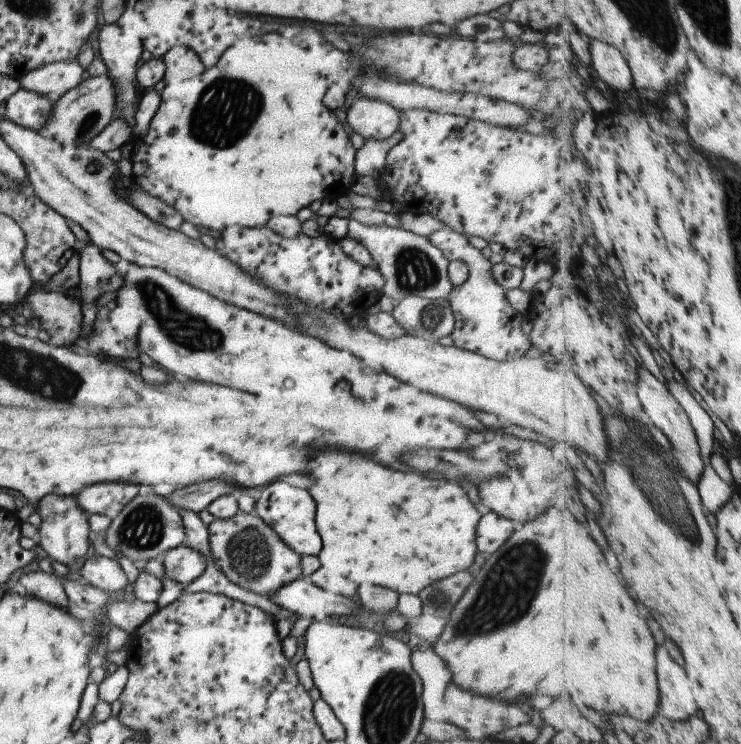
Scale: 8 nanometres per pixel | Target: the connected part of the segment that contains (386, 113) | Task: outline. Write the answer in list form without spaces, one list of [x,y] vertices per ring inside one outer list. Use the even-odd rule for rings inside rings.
[[[360,96],[345,111],[346,125],[351,133],[360,134],[365,140],[386,140],[398,130],[398,111],[382,100]]]

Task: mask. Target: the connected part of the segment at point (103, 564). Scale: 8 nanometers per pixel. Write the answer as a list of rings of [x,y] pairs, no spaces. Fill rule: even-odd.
[[[99,554],[86,559],[79,575],[94,588],[108,592],[118,592],[128,584],[127,574],[119,561]]]

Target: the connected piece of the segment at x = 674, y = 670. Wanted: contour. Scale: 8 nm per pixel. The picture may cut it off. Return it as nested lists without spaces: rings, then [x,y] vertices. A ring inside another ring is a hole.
[[[663,646],[656,648],[655,660],[658,686],[664,692],[664,710],[660,714],[676,721],[688,720],[698,712],[698,704],[684,666],[680,666]]]

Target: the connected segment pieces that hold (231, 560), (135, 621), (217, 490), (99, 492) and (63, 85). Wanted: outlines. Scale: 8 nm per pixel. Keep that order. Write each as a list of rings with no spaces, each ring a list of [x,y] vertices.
[[[240,510],[228,520],[215,519],[208,528],[212,562],[232,584],[267,597],[278,588],[303,577],[303,557],[288,548],[254,510],[249,513]]]
[[[136,598],[132,604],[125,600],[115,601],[112,604],[106,602],[108,618],[117,626],[133,634],[145,620],[158,609],[157,602],[142,602]]]
[[[210,480],[210,482],[202,482],[202,484],[194,484],[194,486],[188,486],[188,488],[174,490],[166,498],[179,511],[190,510],[190,512],[198,514],[201,510],[207,510],[210,503],[216,500],[220,494],[230,494],[230,492],[232,492],[232,486]]]
[[[94,484],[84,488],[76,497],[76,502],[88,515],[104,514],[113,519],[136,494],[136,484]]]
[[[79,58],[54,62],[30,70],[19,79],[21,88],[38,94],[57,94],[59,98],[84,79]]]

